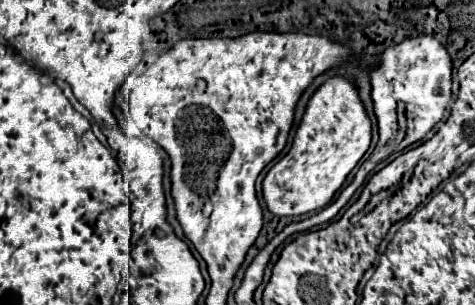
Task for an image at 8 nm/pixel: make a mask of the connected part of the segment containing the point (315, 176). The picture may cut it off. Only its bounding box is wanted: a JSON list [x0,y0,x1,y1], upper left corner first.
[264,77,370,217]

